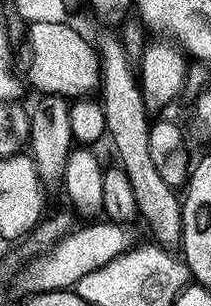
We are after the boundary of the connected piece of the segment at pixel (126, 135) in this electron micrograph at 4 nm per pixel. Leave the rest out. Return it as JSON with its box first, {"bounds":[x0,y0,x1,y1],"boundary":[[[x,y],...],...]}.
{"bounds":[72,17,183,250],"boundary":[[[79,17],[72,20],[72,27],[85,38],[92,40],[100,57],[100,86],[99,102],[104,111],[106,134],[111,139],[119,160],[120,167],[128,177],[133,195],[135,195],[138,216],[149,225],[154,239],[161,247],[169,250],[178,248],[183,238],[183,209],[180,196],[176,190],[168,185],[160,175],[160,171],[153,164],[149,154],[150,118],[149,110],[144,103],[138,78],[134,68],[130,67],[131,59],[126,55],[118,36],[103,33],[88,17]]]}

